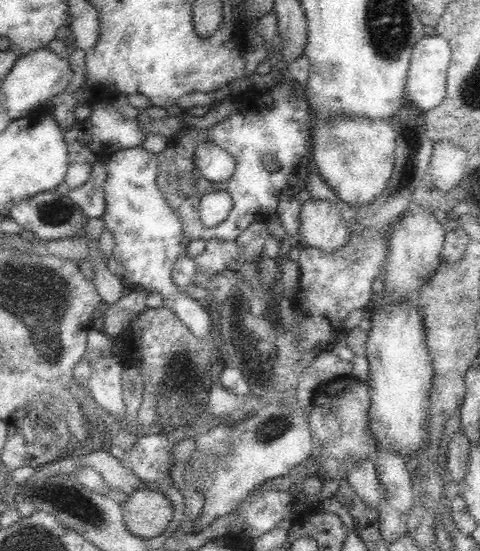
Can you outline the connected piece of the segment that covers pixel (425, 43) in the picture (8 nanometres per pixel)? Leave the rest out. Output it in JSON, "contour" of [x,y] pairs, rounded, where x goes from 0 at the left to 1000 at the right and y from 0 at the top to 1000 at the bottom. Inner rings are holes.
{"contour":[[[890,64],[863,87],[846,169],[865,192],[892,201],[927,178],[940,85],[927,67]]]}

